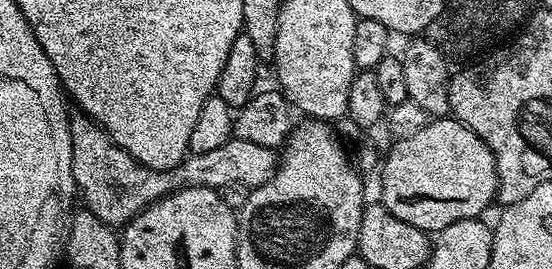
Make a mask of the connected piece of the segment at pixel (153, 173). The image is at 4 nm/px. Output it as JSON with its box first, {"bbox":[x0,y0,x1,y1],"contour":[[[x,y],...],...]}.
{"bbox":[68,111,277,227],"contour":[[[79,111],[73,113],[68,117],[68,130],[72,136],[72,174],[79,200],[84,200],[81,201],[83,208],[113,227],[127,225],[143,209],[150,208],[155,201],[161,201],[177,189],[206,187],[219,191],[230,183],[246,183],[251,191],[276,176],[277,150],[238,139],[235,135],[214,151],[185,157],[173,169],[151,169],[139,165],[125,149],[115,145],[112,136],[91,117]]]}

